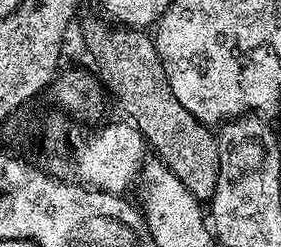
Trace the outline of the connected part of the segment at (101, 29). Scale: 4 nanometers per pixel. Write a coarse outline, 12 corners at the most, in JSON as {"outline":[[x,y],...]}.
{"outline":[[82,25],[110,91],[157,158],[211,200],[215,132],[170,89],[143,28]]}

